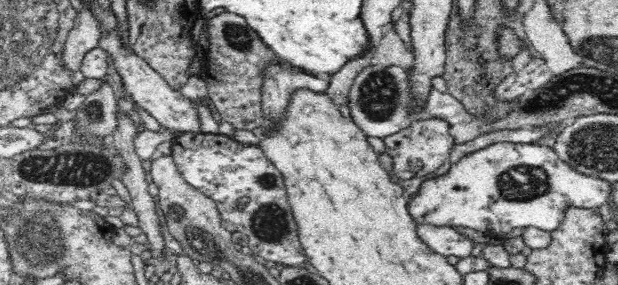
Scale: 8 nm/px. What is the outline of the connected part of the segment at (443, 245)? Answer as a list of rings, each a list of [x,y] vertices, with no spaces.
[[[430,224],[417,225],[418,237],[432,250],[444,257],[455,255],[464,258],[471,255],[474,242],[460,235],[452,227],[435,227]]]

